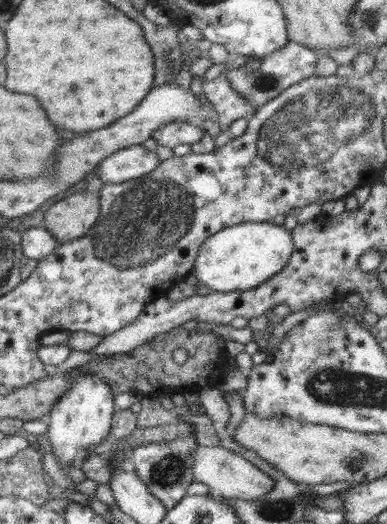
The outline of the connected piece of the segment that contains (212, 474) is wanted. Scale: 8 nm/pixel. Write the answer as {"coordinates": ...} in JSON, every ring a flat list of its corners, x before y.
{"coordinates":[[199,446,194,452,193,475,196,482,206,484,210,491,222,497,231,499,236,497,242,500,258,500,266,496,274,488,276,482,236,452,228,448,217,446]]}

